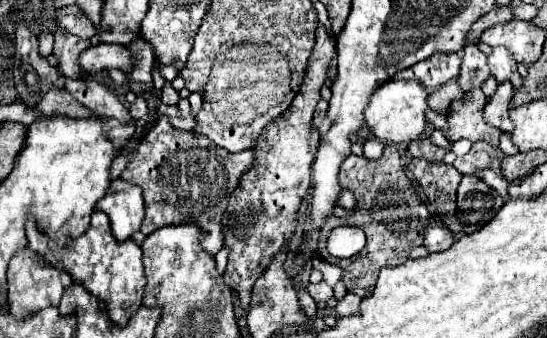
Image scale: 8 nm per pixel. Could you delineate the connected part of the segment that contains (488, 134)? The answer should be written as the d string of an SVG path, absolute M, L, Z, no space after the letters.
M481 88L467 92L463 100L451 102L451 114L447 116L447 122L449 122L447 138L453 142L467 138L471 142L487 142L493 148L497 148L501 130L487 126L483 122L485 102L487 102L487 96L481 92Z

